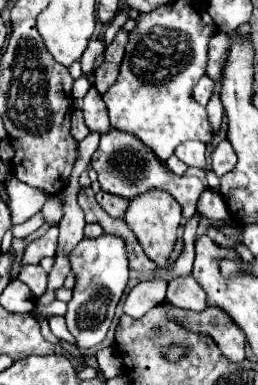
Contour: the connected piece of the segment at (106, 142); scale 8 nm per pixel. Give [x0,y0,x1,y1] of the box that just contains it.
[92,129,204,219]

